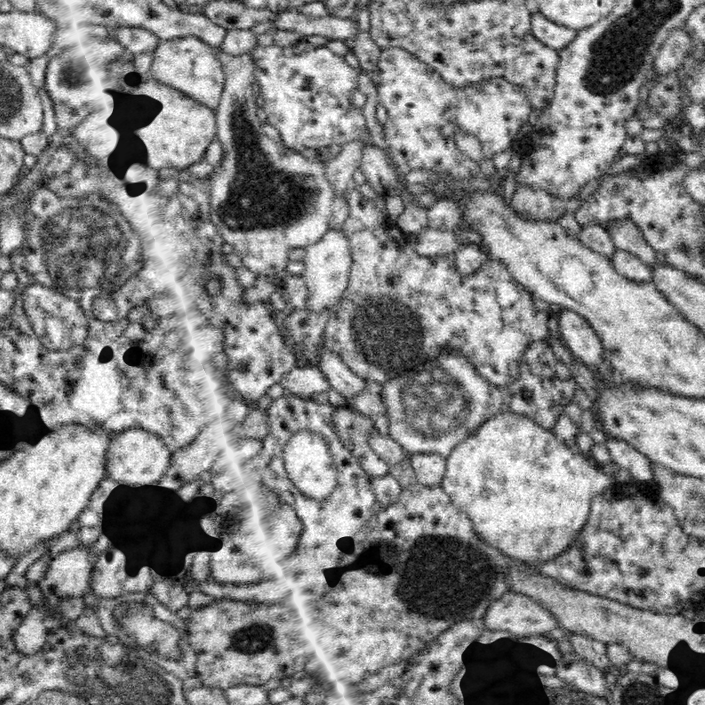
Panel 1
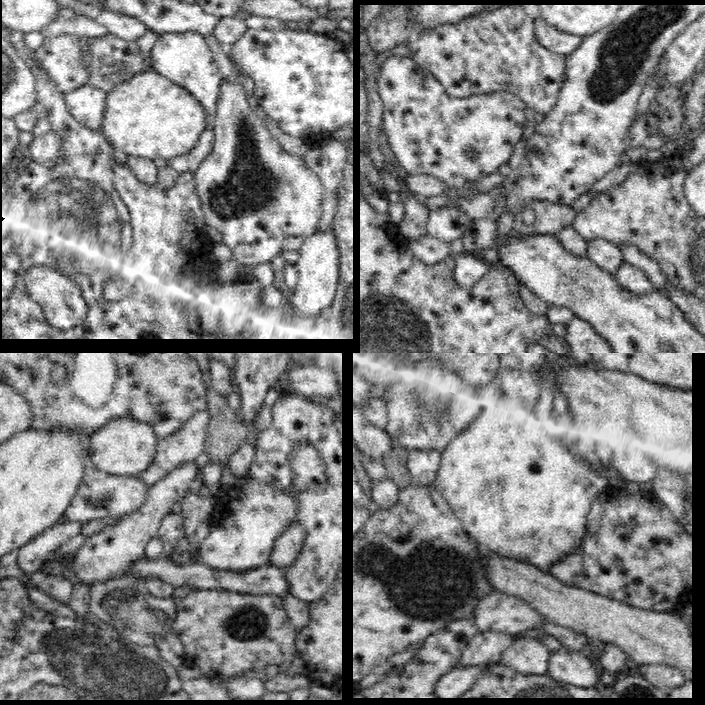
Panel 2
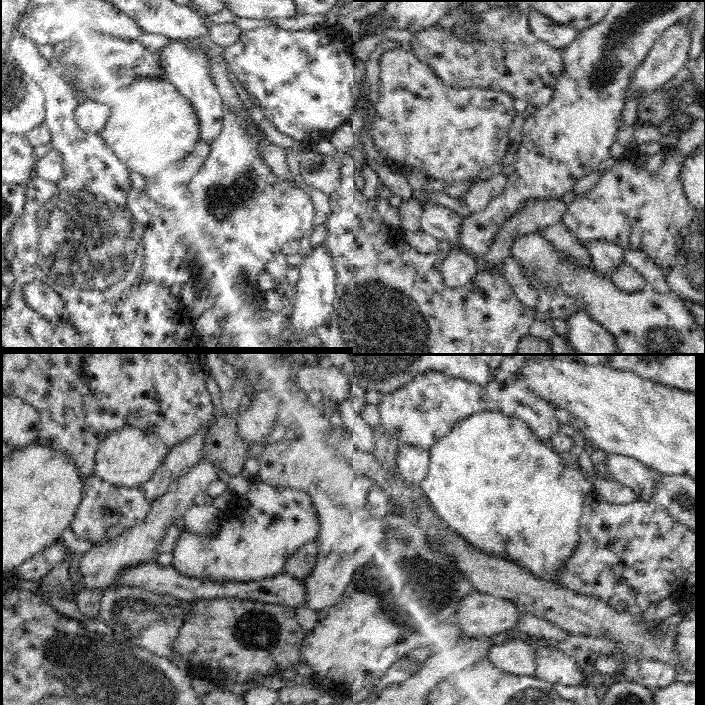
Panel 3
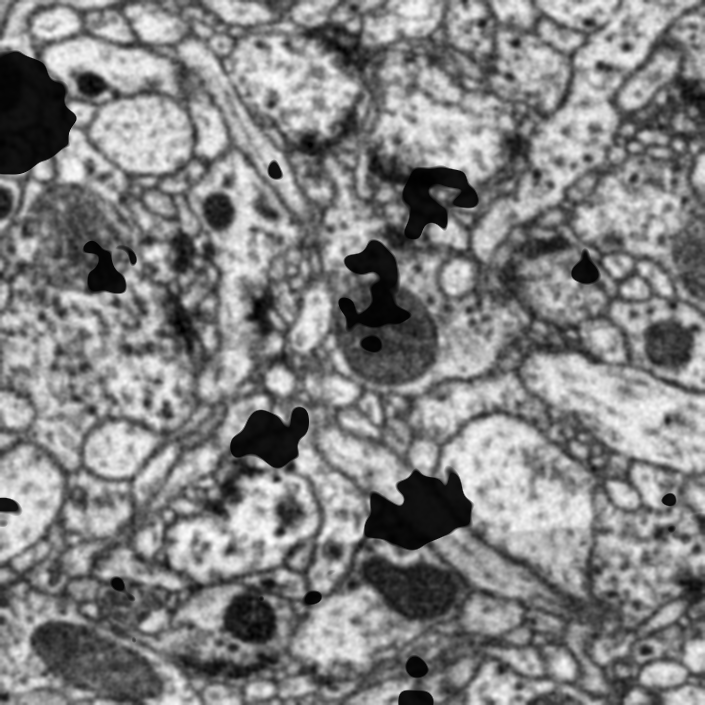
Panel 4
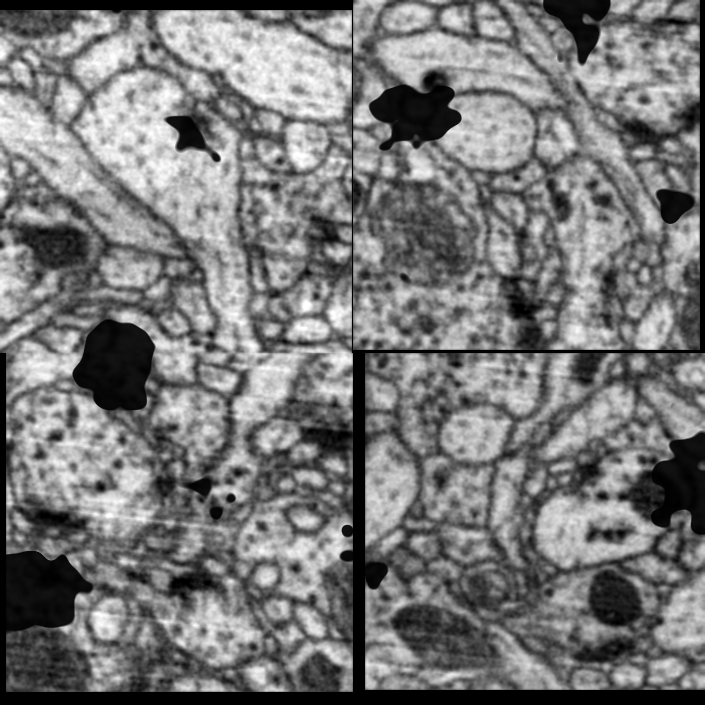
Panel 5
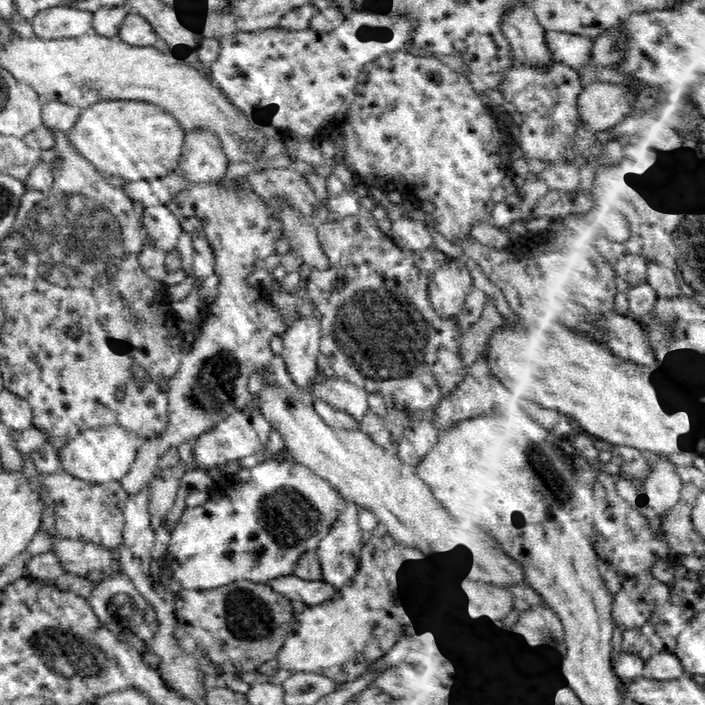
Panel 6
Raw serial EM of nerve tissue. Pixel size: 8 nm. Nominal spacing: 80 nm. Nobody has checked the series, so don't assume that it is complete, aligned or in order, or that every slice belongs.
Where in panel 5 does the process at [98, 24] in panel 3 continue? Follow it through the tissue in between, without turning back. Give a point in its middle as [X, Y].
[459, 18]

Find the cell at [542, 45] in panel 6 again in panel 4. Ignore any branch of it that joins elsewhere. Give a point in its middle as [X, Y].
[513, 9]

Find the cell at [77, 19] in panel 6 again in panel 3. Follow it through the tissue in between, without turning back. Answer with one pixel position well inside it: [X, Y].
[50, 27]

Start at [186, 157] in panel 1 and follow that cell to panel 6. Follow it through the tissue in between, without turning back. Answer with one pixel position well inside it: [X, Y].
[129, 140]

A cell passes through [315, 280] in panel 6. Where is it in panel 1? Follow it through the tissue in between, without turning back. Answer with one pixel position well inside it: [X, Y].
[399, 310]

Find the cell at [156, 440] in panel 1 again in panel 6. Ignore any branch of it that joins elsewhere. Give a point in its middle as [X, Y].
[98, 455]

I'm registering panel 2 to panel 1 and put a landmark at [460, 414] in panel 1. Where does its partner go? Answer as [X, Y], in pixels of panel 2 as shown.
[458, 412]

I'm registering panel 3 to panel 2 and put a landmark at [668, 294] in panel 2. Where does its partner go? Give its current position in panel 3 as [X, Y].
[662, 288]

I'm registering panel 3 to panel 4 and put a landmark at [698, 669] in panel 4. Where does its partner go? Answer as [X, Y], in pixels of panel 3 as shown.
[684, 666]

